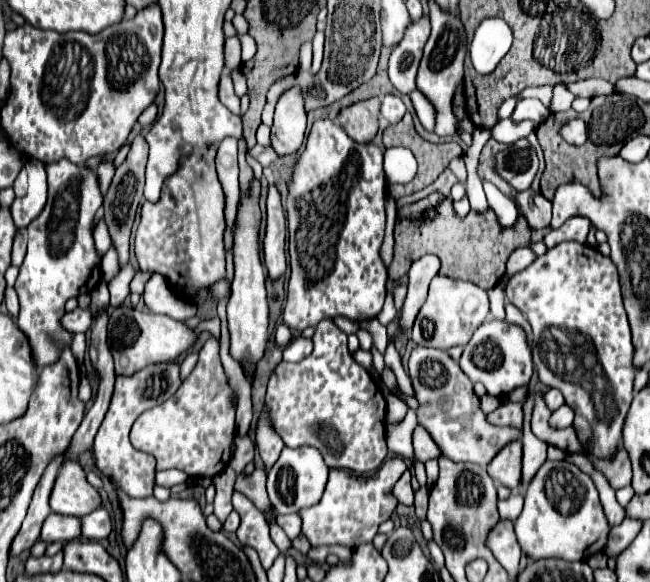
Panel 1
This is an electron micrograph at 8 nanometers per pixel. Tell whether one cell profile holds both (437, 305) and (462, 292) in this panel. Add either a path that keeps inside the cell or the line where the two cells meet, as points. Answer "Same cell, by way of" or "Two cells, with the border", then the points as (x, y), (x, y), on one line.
Same cell, by way of (450, 301)

